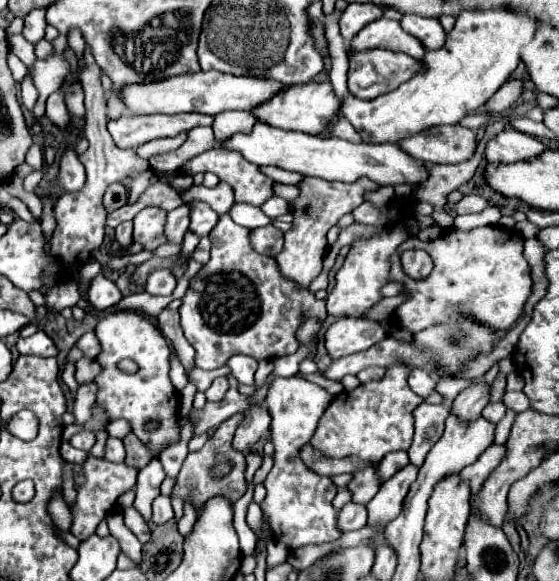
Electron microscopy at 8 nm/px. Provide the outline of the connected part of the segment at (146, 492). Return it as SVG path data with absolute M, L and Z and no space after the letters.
M153 458L143 470L139 470L137 474L137 484L135 484L135 508L143 514L143 518L149 522L151 518L151 502L159 496L159 486L165 480L165 472L163 466L159 462L159 458Z

